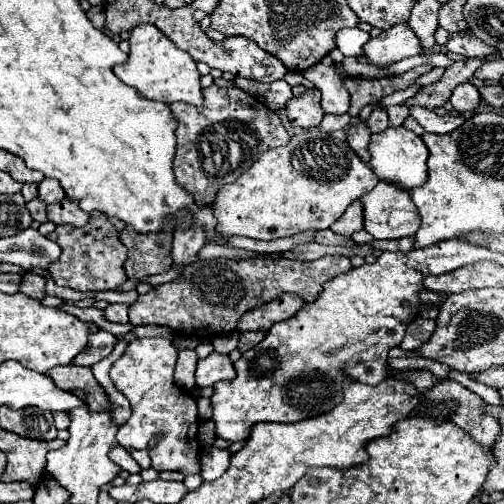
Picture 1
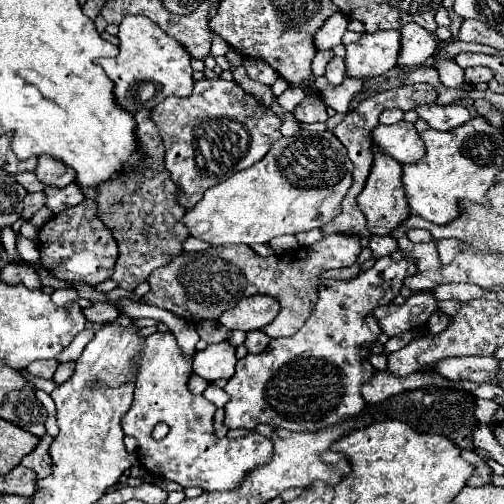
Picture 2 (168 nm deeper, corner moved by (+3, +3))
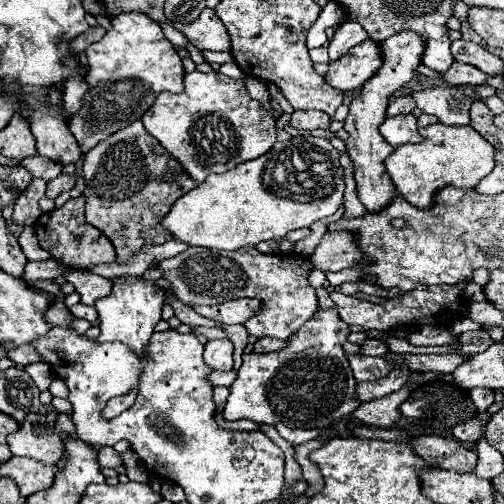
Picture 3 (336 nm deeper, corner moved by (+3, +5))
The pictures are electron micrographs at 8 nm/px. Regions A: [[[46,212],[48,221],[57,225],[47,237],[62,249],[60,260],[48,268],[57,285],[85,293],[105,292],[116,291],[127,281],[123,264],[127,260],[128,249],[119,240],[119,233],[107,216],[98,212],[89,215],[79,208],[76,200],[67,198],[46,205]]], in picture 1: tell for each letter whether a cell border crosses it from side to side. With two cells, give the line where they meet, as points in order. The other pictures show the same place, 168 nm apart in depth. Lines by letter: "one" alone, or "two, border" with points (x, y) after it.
A: two, border (90, 215), (82, 226), (77, 227), (71, 224), (57, 226)

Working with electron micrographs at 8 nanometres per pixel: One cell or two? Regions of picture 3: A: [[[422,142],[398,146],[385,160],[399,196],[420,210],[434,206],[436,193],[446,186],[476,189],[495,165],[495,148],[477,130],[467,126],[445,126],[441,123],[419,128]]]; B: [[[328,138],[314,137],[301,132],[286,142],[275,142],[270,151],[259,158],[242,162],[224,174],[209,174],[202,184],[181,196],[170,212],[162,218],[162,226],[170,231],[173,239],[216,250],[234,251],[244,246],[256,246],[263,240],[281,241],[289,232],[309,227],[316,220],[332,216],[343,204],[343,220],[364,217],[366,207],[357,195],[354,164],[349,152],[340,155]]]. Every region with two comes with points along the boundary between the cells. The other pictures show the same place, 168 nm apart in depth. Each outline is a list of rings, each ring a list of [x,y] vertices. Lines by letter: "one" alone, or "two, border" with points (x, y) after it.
A: one
B: two, border (340, 155), (339, 163), (344, 180), (343, 203)

